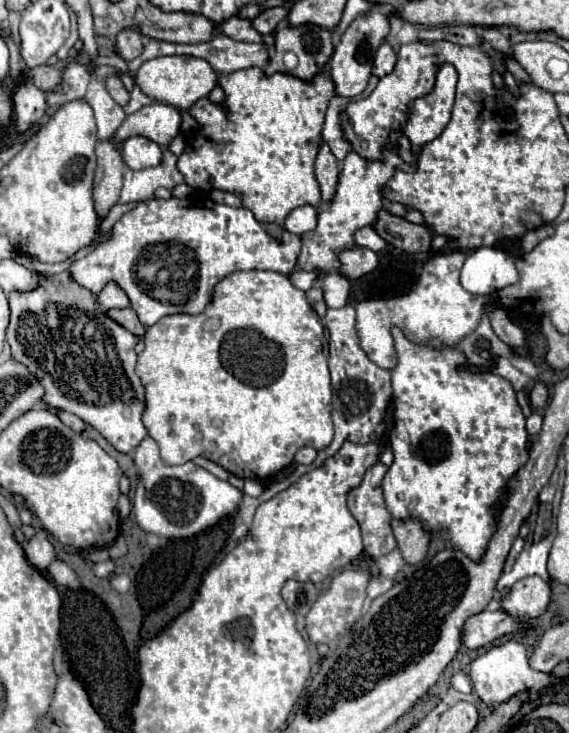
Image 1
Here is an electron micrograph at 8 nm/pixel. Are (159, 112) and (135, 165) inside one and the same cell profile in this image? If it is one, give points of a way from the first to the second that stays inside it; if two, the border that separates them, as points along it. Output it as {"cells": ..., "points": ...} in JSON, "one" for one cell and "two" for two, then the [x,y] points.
{"cells":"two","points":[[120,143],[130,137],[141,135],[151,139],[164,149]]}

